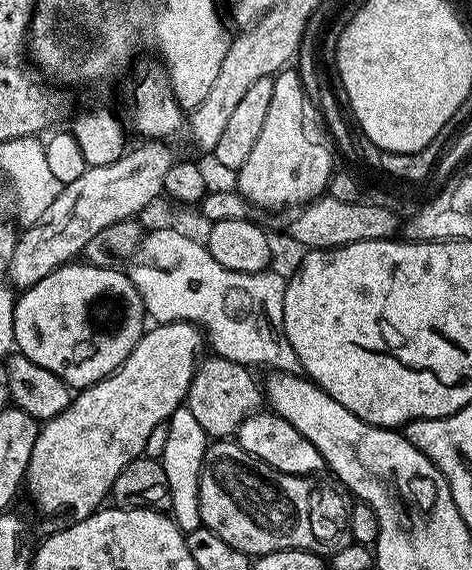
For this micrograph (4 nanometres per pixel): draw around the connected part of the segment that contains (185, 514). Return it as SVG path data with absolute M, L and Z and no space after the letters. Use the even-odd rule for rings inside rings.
M187 408L176 410L167 423L167 448L163 448L163 456L159 459L163 472L167 472L167 484L171 492L171 517L173 523L183 532L202 529L199 512L199 480L201 469L205 463L205 453L209 451L211 439L205 433L203 424L191 416Z

